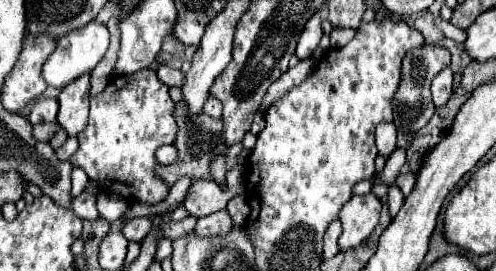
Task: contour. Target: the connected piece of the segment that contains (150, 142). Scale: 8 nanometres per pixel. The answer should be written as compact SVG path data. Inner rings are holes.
M142 70L134 72L134 76L114 76L108 80L108 86L102 94L94 96L90 100L90 118L86 128L78 134L80 148L70 158L70 164L74 168L86 170L88 178L98 184L102 192L116 194L118 198L126 200L128 204L144 204L144 206L156 206L168 198L170 184L166 184L162 178L156 176L156 150L166 144L174 144L178 126L174 122L174 102L168 94L168 86L164 86L154 70Z

